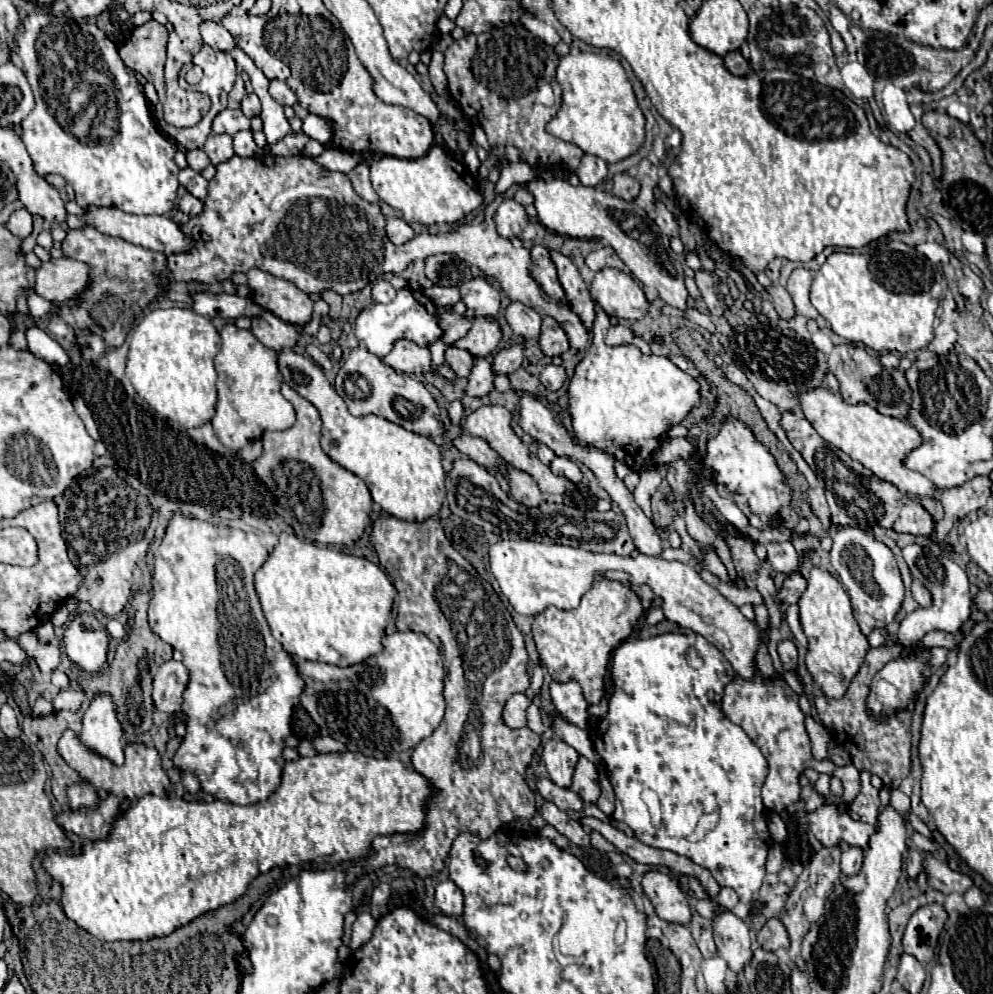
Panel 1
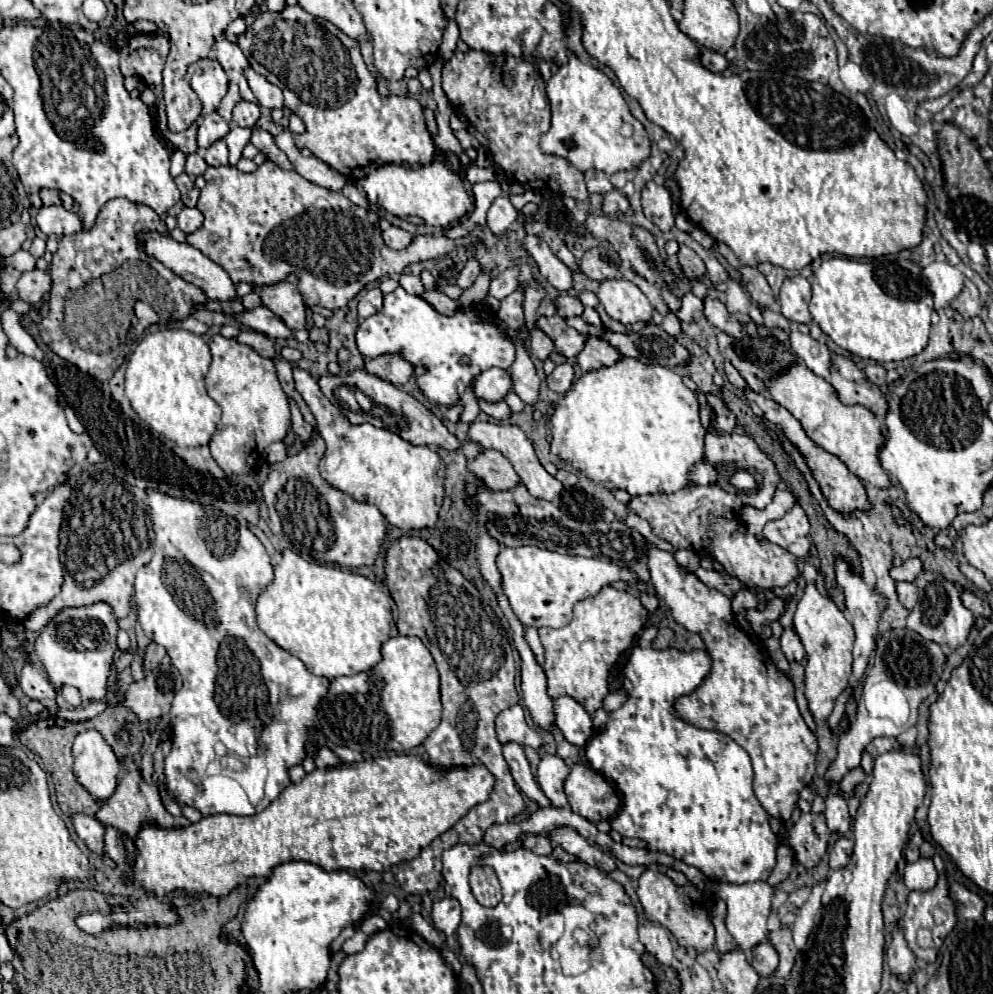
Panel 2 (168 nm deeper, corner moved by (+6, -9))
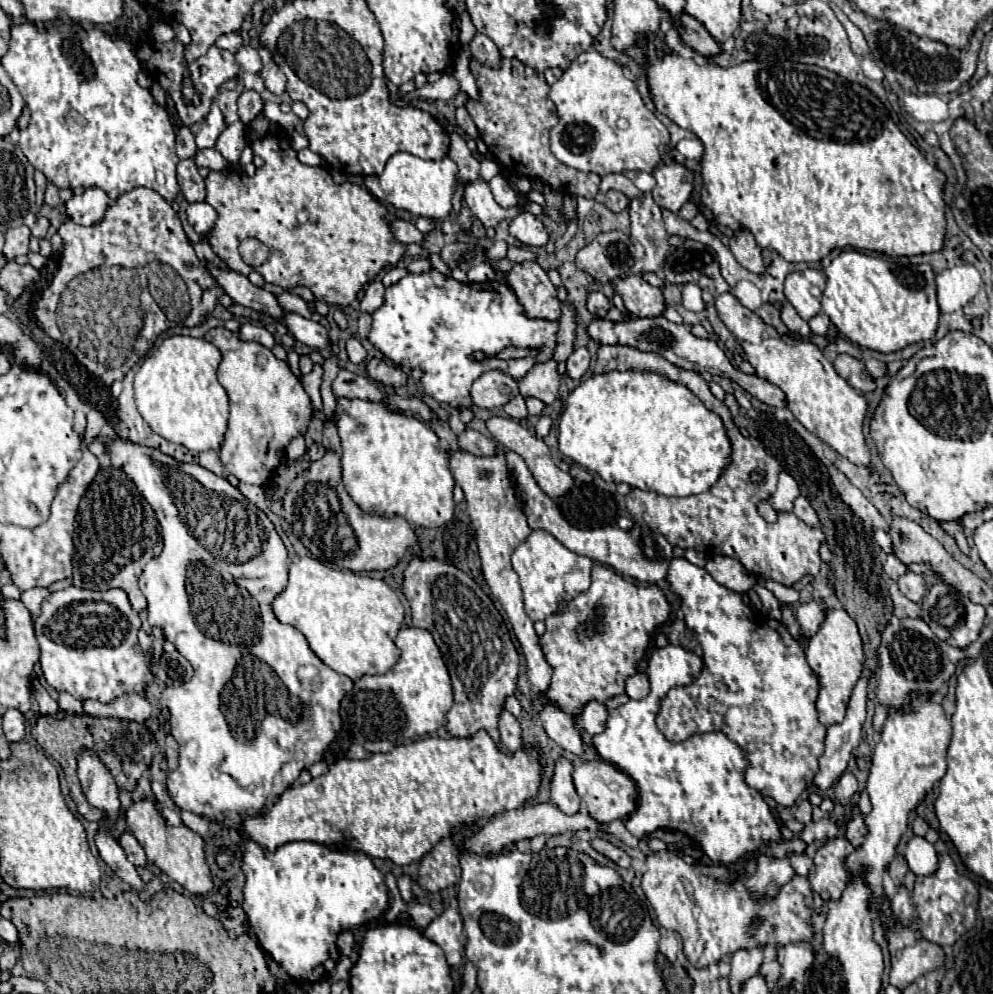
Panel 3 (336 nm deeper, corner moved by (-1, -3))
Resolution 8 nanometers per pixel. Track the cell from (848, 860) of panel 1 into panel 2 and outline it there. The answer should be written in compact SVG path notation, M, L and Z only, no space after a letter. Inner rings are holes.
M846 837L838 839L830 851L830 869L836 871L840 867L846 867L852 855L852 847L854 847L852 839L846 839Z

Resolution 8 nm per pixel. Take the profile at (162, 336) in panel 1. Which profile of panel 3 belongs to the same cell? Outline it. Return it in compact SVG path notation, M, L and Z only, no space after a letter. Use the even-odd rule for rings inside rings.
M167 337L135 373L135 403L147 425L167 441L191 451L219 449L227 431L229 397L217 381L221 353L215 345L195 337Z

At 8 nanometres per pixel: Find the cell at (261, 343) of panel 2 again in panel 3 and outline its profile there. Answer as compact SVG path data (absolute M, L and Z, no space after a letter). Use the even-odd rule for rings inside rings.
M245 323L241 329L239 329L239 337L243 341L257 341L269 349L273 349L275 345L275 339L273 335L265 329L265 327L259 327L259 325L251 325L251 323Z

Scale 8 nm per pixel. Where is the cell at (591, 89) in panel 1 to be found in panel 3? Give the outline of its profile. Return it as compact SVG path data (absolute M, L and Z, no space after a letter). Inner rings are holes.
M599 51L581 53L559 81L551 87L549 99L557 105L559 123L551 129L551 151L567 167L593 171L597 175L645 171L651 173L669 145L667 127L645 107L635 81L623 75L623 67ZM623 117L629 127L619 129L615 121Z

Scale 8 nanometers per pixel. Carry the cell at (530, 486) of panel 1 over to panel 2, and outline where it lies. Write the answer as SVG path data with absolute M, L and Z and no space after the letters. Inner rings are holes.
M482 451L478 459L468 461L468 469L492 491L510 491L522 483L512 463L498 451Z

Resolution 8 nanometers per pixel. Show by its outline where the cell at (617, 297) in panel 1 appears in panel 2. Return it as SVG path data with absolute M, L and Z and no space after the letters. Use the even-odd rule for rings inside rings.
M606 279L600 283L596 297L600 299L606 313L620 321L622 325L632 325L636 321L648 321L652 317L652 307L644 293L630 281Z

